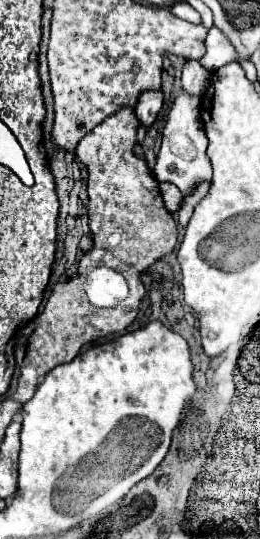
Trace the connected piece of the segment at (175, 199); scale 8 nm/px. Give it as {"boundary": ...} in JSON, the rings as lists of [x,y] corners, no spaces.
{"boundary":[[[159,182],[159,190],[161,190],[161,196],[165,200],[167,210],[169,212],[177,212],[181,208],[181,202],[183,202],[181,190],[171,182]]]}

